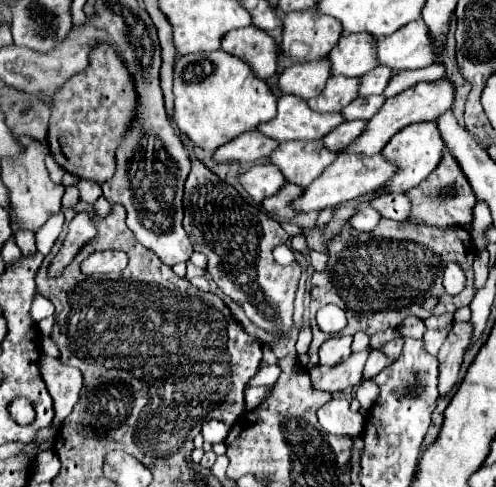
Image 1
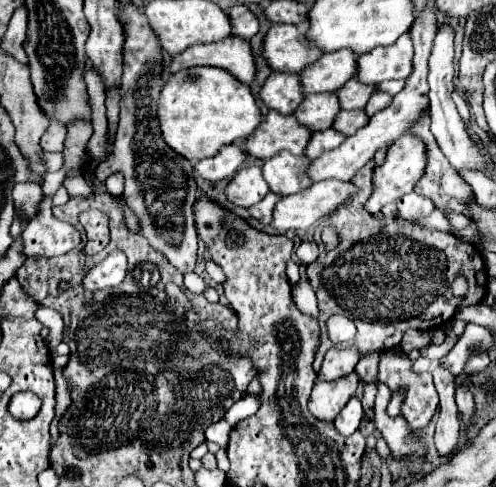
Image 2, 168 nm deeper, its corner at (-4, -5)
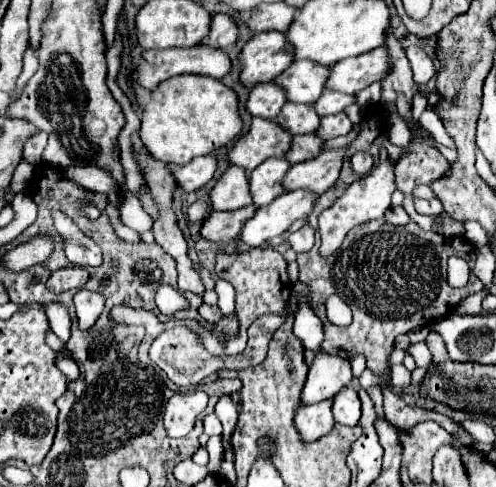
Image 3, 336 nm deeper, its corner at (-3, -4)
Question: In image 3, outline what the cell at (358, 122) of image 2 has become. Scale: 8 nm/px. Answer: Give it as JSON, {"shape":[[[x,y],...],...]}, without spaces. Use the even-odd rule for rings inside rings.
{"shape":[[[336,113],[336,115],[326,115],[320,121],[320,129],[316,131],[318,137],[322,137],[324,141],[338,137],[338,135],[346,135],[352,129],[352,123],[348,119],[346,113]]]}

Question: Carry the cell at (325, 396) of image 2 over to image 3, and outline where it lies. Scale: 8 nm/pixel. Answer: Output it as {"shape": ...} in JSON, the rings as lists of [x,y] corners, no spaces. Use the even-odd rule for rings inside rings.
{"shape":[[[324,399],[314,405],[302,405],[296,413],[296,429],[300,431],[302,441],[316,441],[316,437],[322,437],[334,427],[334,413],[332,413],[332,401]]]}

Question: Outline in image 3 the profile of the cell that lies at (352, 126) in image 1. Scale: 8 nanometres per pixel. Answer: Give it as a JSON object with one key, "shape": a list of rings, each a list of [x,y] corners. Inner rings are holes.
{"shape":[[[316,133],[296,135],[292,139],[292,149],[286,153],[286,159],[290,163],[302,163],[306,159],[312,159],[312,157],[320,155],[322,149],[324,149],[324,141],[320,137],[316,137]]]}

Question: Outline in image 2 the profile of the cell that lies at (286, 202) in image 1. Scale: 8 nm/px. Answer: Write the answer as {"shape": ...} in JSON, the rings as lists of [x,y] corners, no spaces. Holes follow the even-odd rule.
{"shape":[[[269,192],[269,194],[259,202],[259,204],[255,204],[255,206],[249,208],[251,218],[255,218],[255,220],[259,220],[259,222],[263,222],[263,224],[269,224],[269,222],[271,222],[273,208],[275,208],[275,204],[279,202],[279,198],[281,198],[281,196]]]}

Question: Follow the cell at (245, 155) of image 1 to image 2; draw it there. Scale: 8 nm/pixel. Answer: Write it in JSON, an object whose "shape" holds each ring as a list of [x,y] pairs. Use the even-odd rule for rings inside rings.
{"shape":[[[229,144],[221,148],[213,158],[205,158],[195,164],[195,174],[205,180],[227,180],[239,170],[245,160],[245,150],[239,144]]]}

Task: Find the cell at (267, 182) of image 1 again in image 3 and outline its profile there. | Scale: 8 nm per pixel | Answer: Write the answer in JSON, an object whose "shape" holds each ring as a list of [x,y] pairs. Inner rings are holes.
{"shape":[[[232,165],[210,191],[214,211],[232,211],[252,203],[252,193],[248,185],[246,169]]]}

